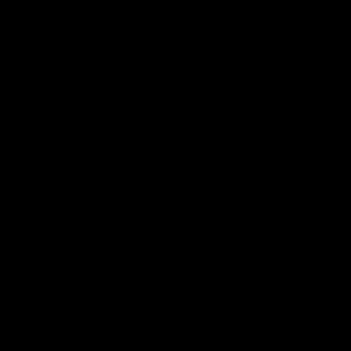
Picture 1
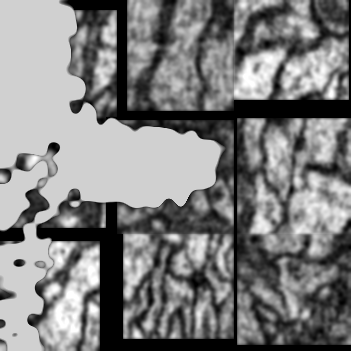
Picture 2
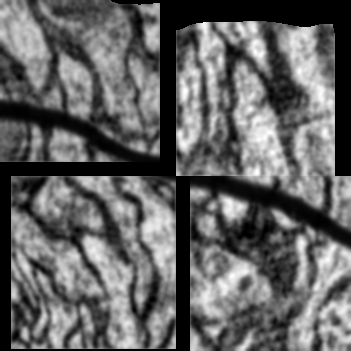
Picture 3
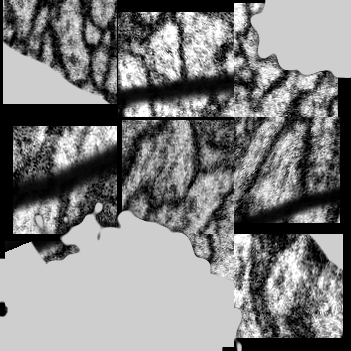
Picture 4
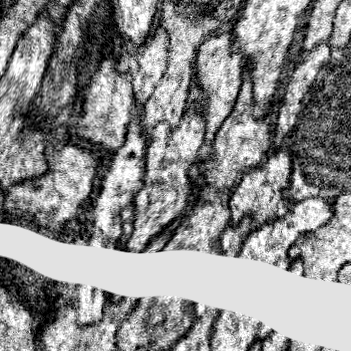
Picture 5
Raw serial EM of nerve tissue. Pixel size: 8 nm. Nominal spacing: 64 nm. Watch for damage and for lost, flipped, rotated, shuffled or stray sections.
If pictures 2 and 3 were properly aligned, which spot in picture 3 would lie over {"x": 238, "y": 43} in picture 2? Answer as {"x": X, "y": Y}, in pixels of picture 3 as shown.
{"x": 111, "y": 220}

